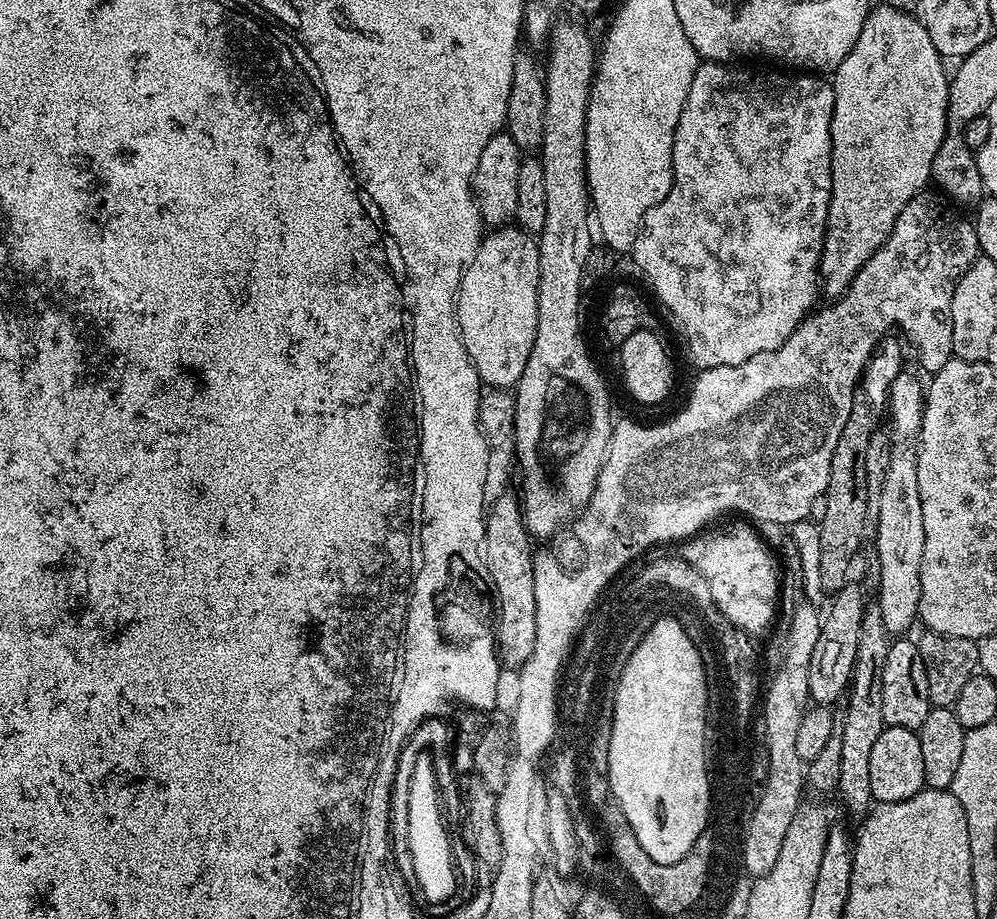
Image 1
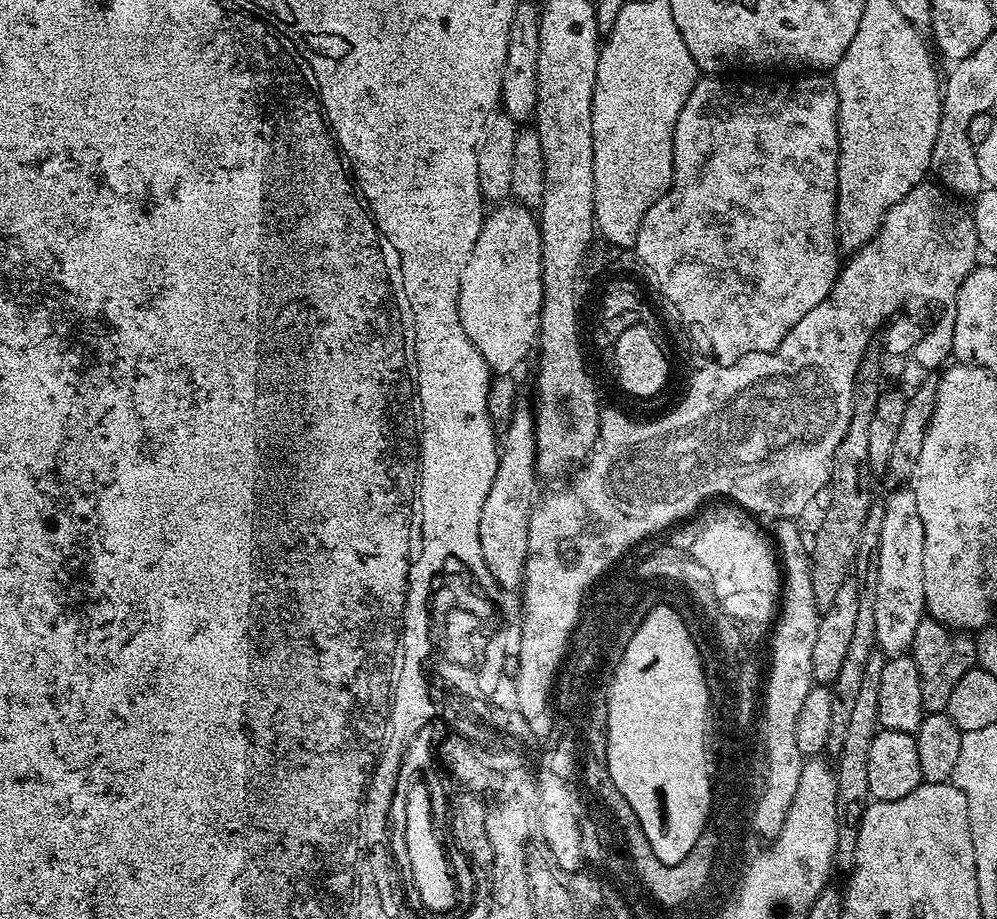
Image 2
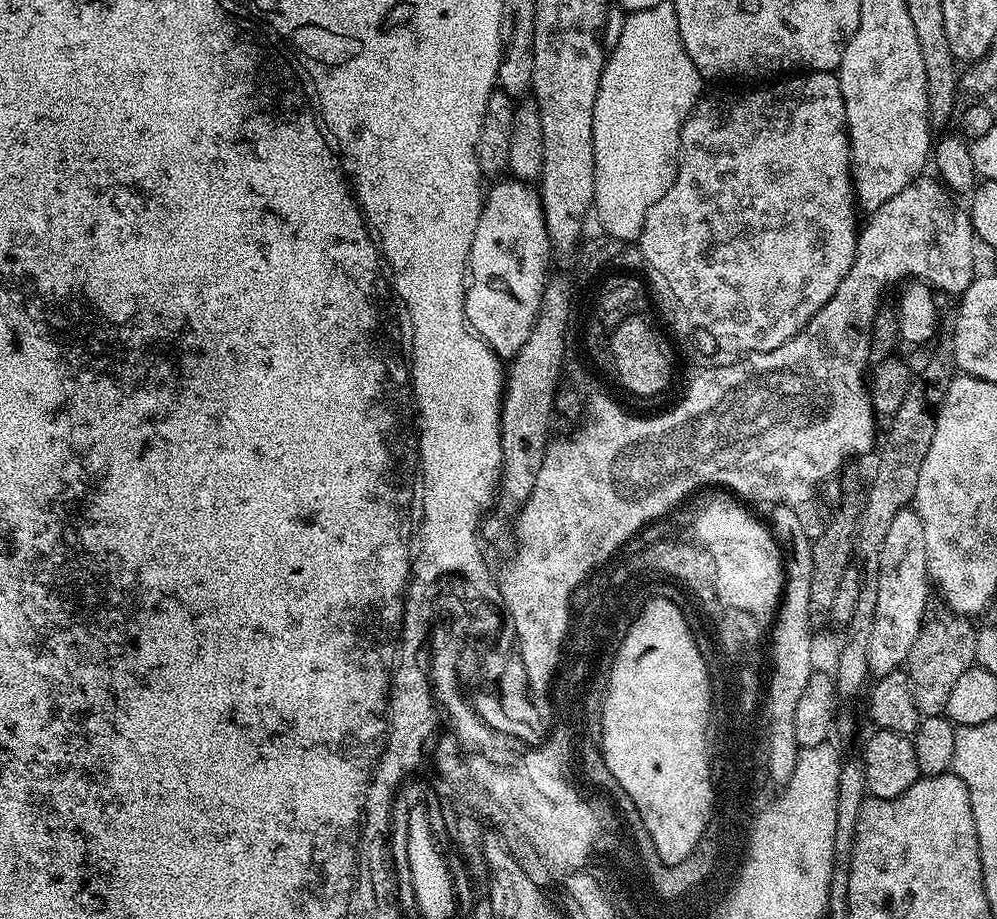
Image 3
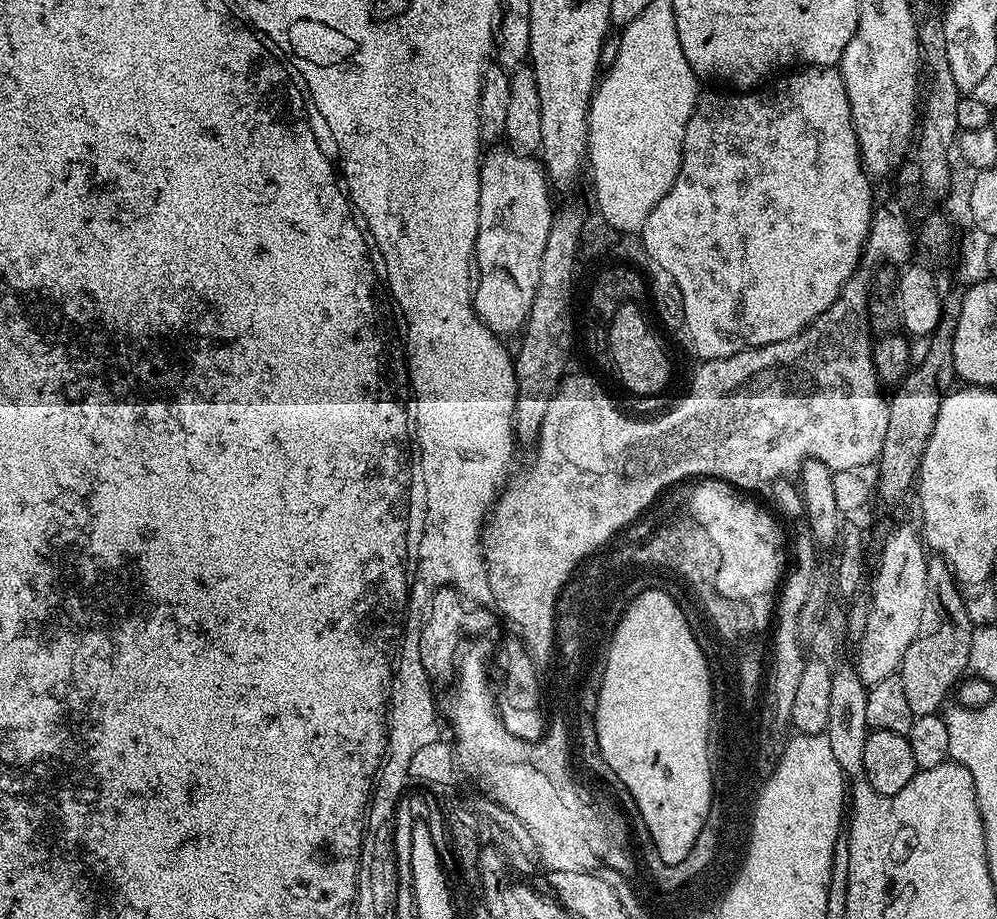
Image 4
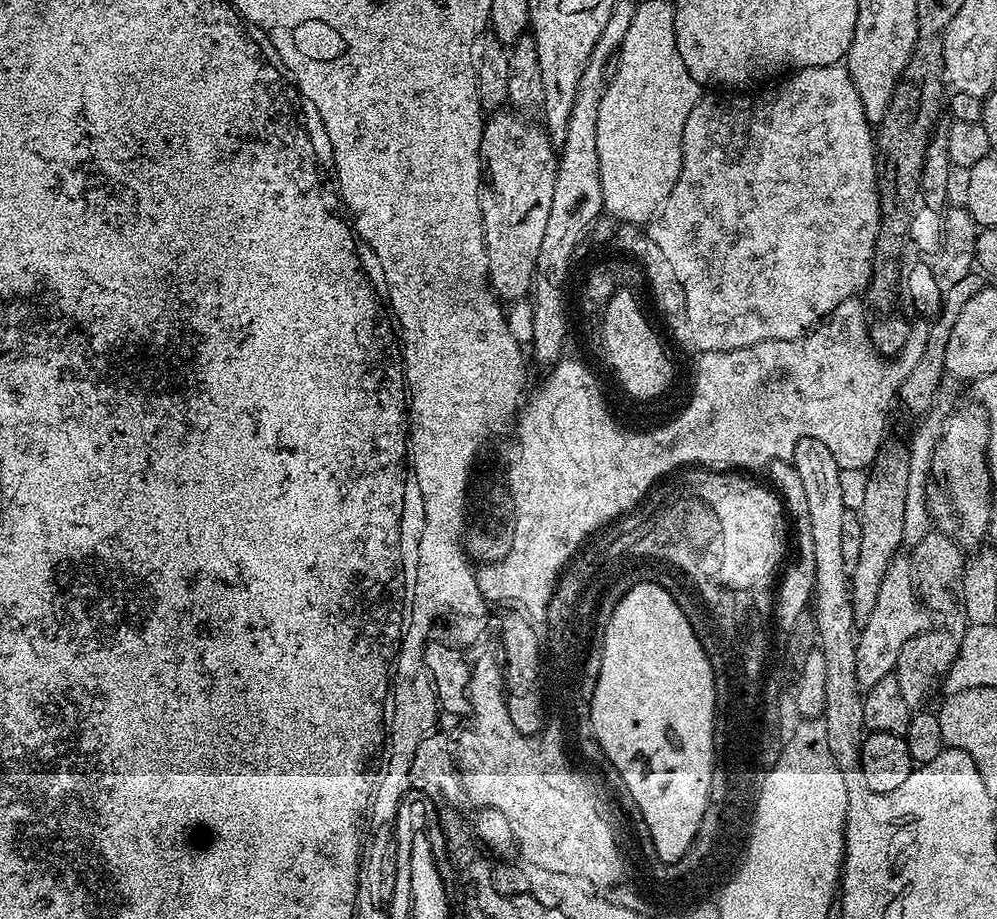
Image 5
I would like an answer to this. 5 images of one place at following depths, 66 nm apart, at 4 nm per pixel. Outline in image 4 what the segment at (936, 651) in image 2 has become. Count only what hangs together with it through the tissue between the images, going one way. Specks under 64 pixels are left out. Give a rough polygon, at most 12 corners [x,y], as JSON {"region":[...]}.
{"region":[[944,560],[928,586],[948,621],[906,650],[898,675],[913,717],[937,714],[969,671],[965,597]]}

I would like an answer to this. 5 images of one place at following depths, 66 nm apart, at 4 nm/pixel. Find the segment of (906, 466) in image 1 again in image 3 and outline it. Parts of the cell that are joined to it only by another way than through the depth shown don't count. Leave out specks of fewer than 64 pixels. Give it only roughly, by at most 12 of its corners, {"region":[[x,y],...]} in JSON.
{"region":[[894,514],[878,562],[870,673],[905,667],[926,619],[926,530]]}

